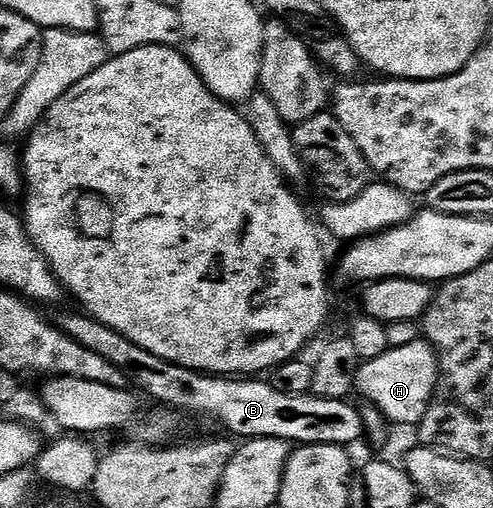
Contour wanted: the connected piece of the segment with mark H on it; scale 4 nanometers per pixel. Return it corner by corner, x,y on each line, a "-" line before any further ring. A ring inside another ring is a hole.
425,340
416,343
408,343
408,347
396,347
387,349
384,355
380,355
371,361
362,361
358,366
358,380
356,382
357,396
362,396
363,402
379,409
390,423
395,426
410,425
416,427
424,419
424,415
430,406
430,400
434,398
434,389
438,386
438,357
434,348

